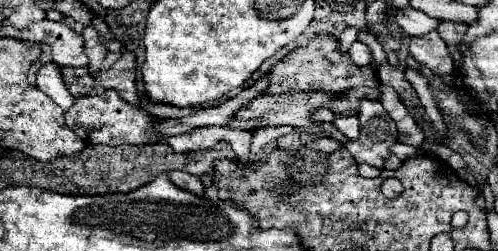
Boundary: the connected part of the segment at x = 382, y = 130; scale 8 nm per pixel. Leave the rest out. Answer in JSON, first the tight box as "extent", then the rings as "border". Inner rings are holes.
{"extent":[346,98,396,166],"border":[[[364,98],[358,110],[360,118],[360,138],[348,142],[346,148],[354,160],[366,162],[370,166],[384,166],[384,160],[390,156],[390,146],[396,144],[396,124],[382,108],[378,100]]]}

